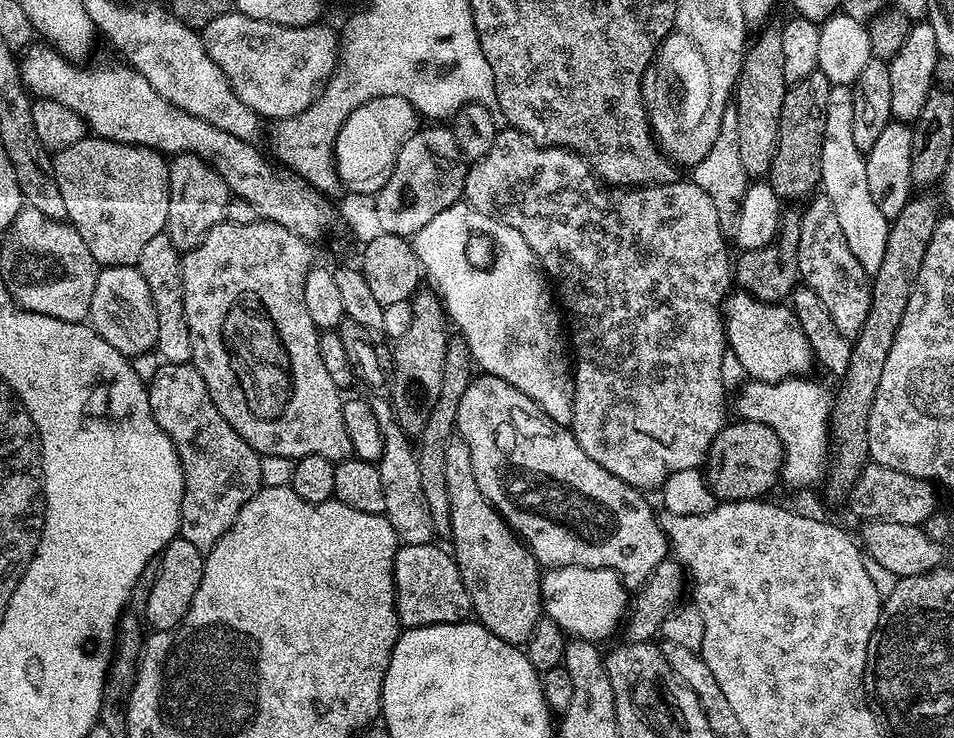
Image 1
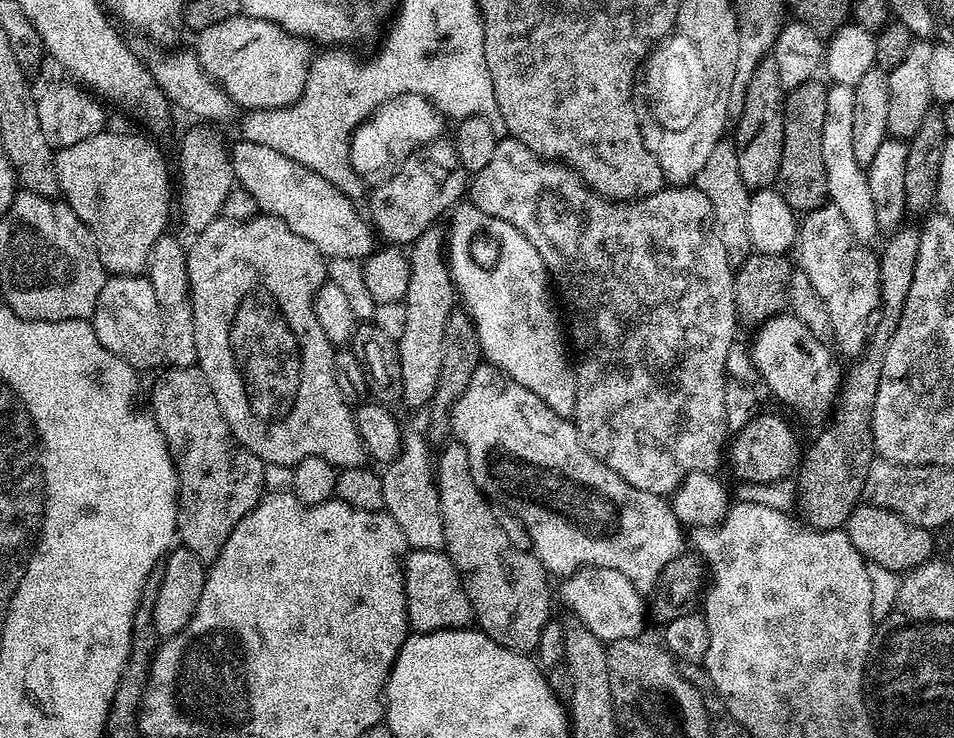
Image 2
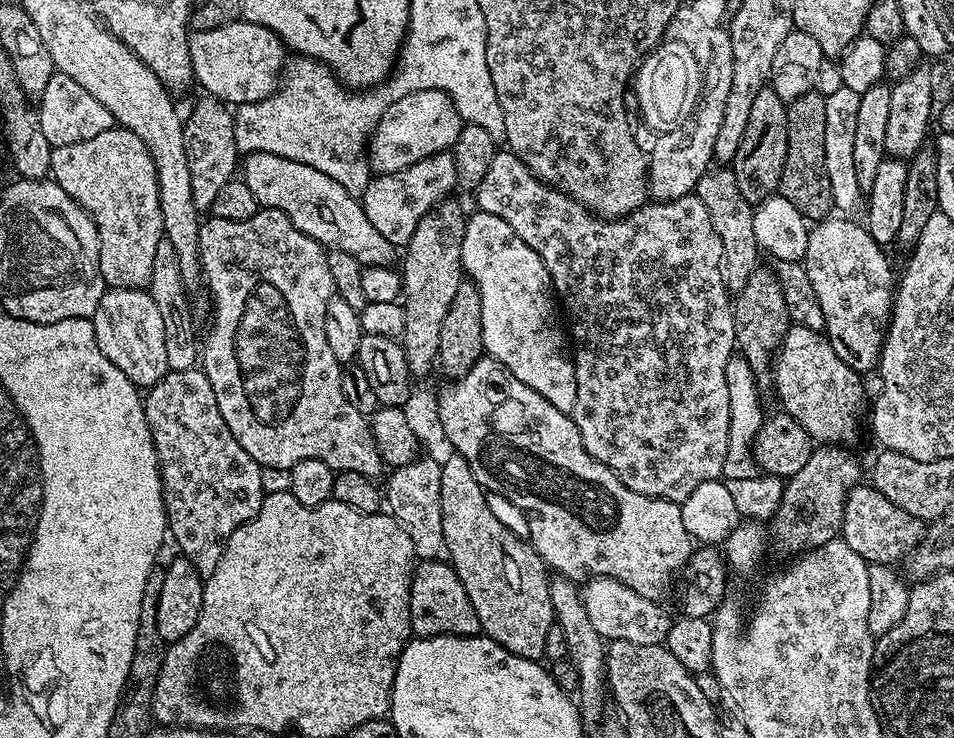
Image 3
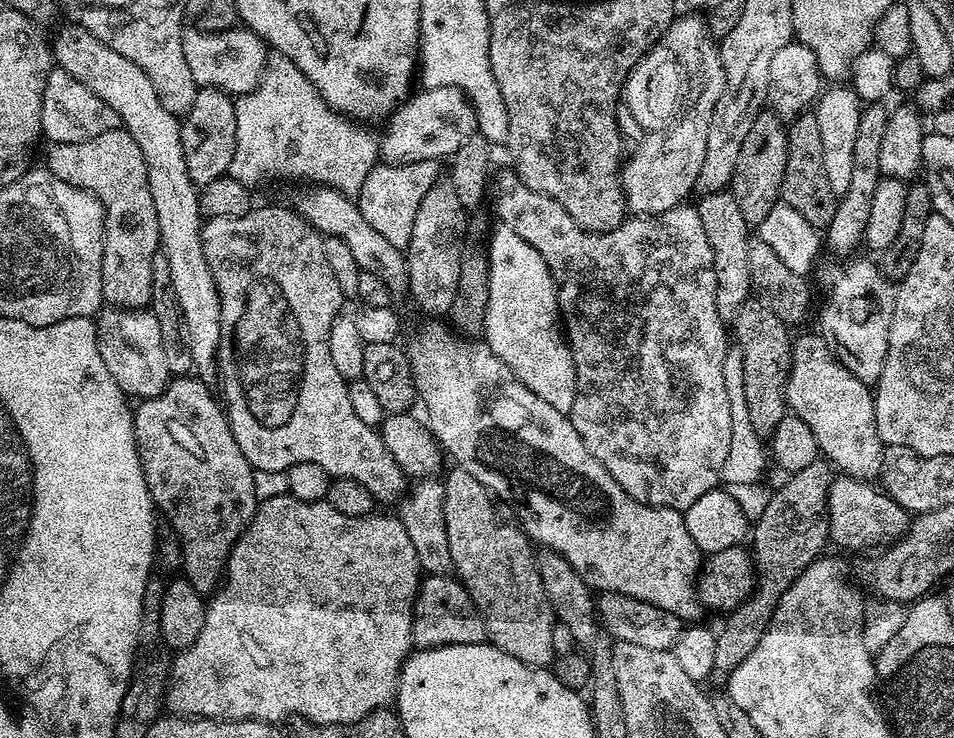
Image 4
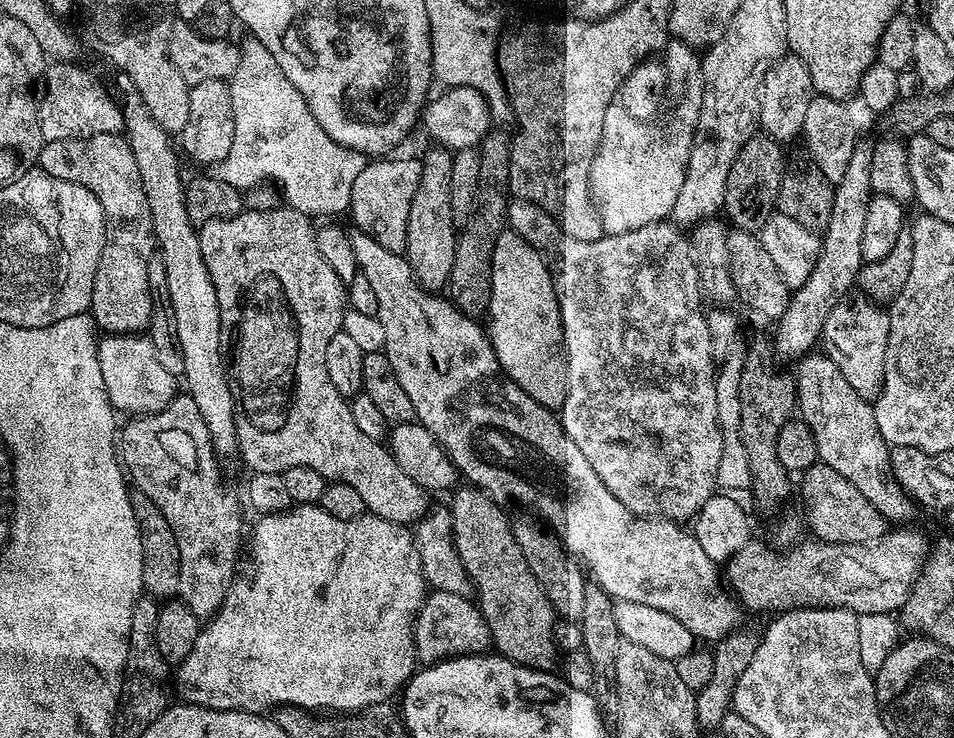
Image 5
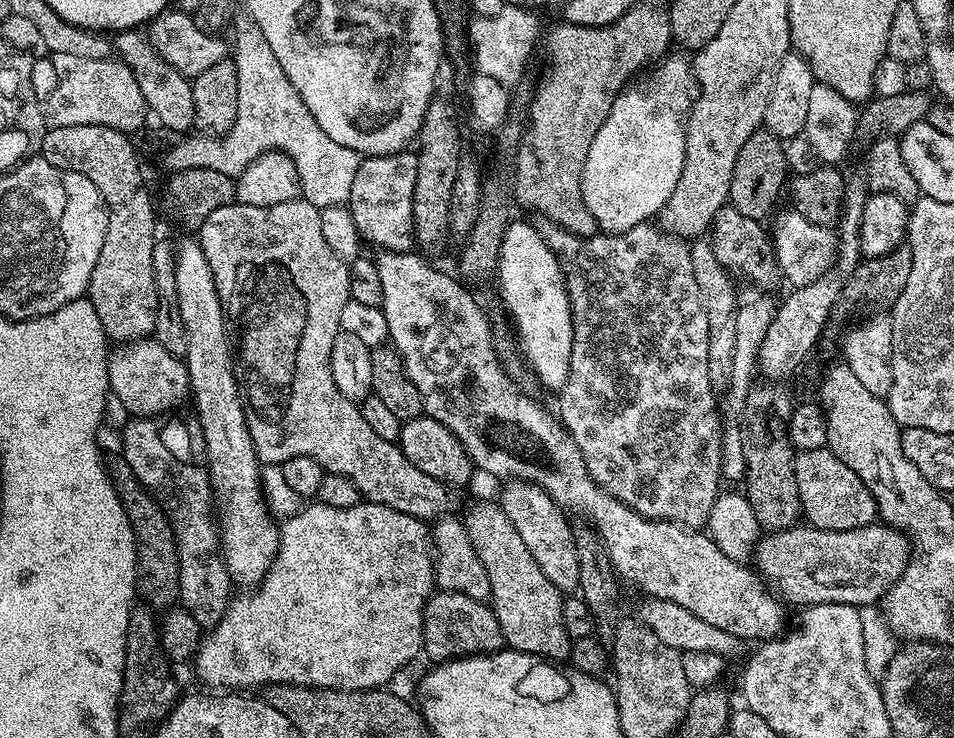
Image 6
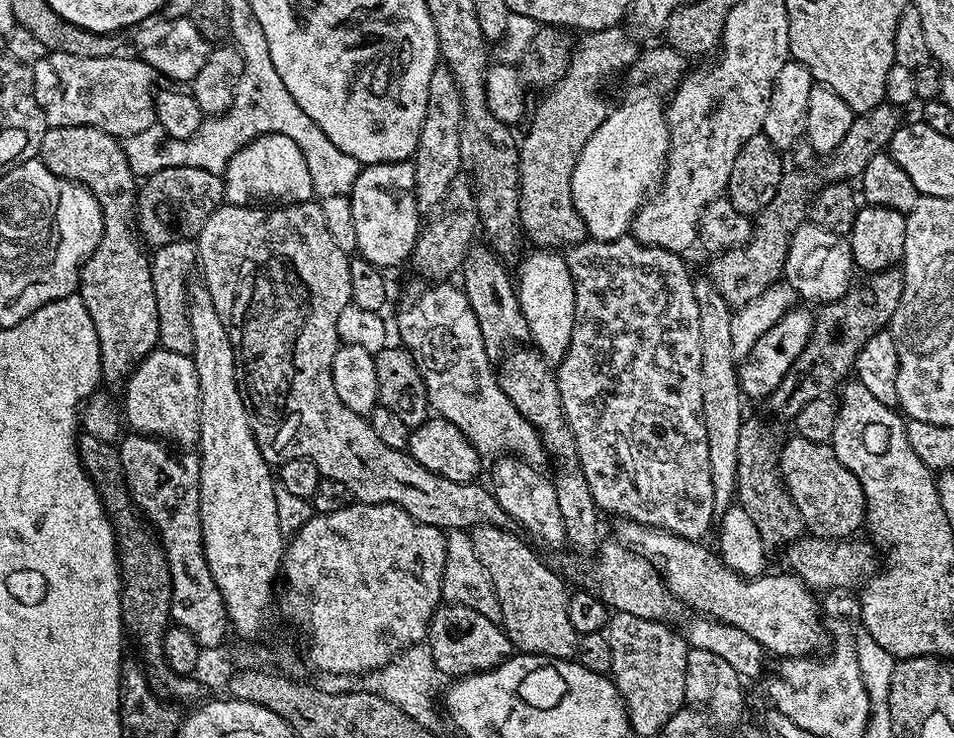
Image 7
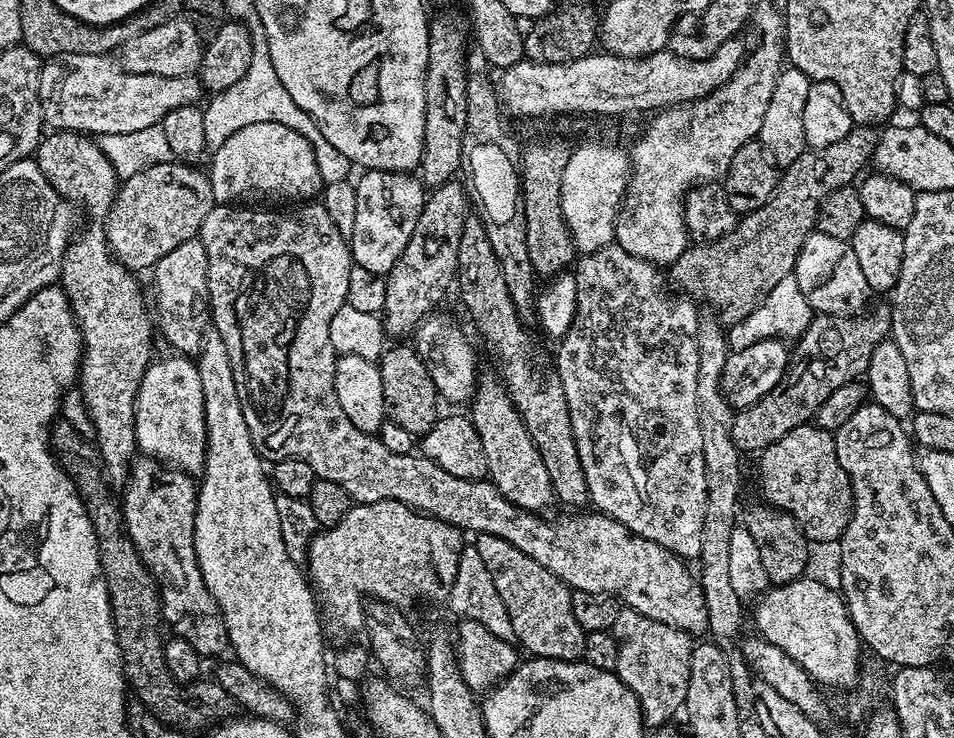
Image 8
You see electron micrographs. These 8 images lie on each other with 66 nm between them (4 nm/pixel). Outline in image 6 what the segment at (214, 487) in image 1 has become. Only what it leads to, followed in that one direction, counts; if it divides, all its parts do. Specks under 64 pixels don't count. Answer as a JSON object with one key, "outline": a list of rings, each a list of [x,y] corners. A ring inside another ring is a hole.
{"outline":[[[132,418],[122,429],[122,455],[138,482],[156,499],[166,514],[176,539],[180,567],[179,603],[202,630],[211,630],[222,622],[234,585],[224,564],[217,525],[214,523],[214,493],[208,480],[208,465],[195,456],[198,440],[180,420]]]}

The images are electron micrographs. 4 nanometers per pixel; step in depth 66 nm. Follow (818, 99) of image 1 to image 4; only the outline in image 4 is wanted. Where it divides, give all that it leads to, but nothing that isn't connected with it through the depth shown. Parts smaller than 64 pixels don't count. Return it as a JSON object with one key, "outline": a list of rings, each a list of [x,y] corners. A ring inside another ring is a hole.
{"outline":[[[809,110],[793,119],[787,125],[788,157],[786,158],[786,174],[782,174],[782,190],[780,200],[789,204],[810,226],[818,230],[827,229],[834,218],[837,197],[830,190],[830,178],[826,178],[826,166],[822,166],[822,138],[818,131],[818,118],[815,111]]]}

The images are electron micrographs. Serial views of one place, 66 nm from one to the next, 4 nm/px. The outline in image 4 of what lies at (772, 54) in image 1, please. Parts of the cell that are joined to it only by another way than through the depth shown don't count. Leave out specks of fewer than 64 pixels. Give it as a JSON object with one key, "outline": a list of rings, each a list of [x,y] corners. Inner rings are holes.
{"outline":[[[771,110],[761,111],[754,118],[754,126],[750,126],[750,134],[746,134],[746,142],[742,142],[742,150],[738,150],[738,162],[734,162],[730,185],[734,202],[738,202],[738,210],[742,210],[742,218],[749,226],[759,226],[780,200],[787,157],[788,129],[785,121]]]}

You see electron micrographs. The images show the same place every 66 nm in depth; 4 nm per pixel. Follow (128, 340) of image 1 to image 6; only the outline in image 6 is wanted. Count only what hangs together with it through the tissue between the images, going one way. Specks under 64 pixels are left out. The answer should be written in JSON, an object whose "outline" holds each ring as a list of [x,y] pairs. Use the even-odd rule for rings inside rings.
{"outline":[[[145,338],[139,342],[129,343],[111,353],[108,358],[108,386],[110,391],[122,400],[126,410],[136,418],[160,418],[171,408],[176,408],[190,396],[188,387],[188,366],[183,359],[171,356],[160,344],[155,344],[155,339]]]}

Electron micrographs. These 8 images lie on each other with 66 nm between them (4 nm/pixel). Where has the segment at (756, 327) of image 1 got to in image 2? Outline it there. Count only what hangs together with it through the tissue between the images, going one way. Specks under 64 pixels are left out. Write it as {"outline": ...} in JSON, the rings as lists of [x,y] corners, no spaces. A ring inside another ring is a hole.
{"outline":[[[791,314],[771,316],[755,332],[752,364],[764,379],[765,386],[782,403],[792,404],[793,410],[802,419],[827,421],[836,403],[836,393],[840,391],[842,379],[842,368],[836,365],[837,357],[833,349],[825,341],[814,338],[802,321]]]}

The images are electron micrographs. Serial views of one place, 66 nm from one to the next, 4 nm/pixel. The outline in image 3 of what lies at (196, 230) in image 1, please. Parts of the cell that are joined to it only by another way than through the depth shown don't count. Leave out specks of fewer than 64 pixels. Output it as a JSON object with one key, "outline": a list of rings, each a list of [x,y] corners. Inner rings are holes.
{"outline":[[[201,95],[201,100],[192,108],[184,120],[184,145],[189,162],[190,190],[196,211],[209,211],[218,196],[218,190],[226,186],[238,172],[238,153],[234,138],[234,112],[225,101],[215,96]]]}

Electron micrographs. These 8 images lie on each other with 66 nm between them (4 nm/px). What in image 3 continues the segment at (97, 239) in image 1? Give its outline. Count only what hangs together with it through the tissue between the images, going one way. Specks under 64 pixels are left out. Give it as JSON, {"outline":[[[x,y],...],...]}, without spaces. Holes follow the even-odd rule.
{"outline":[[[114,126],[95,138],[86,138],[70,146],[58,146],[50,154],[50,176],[70,198],[74,198],[86,209],[96,222],[100,239],[100,273],[108,288],[147,289],[150,274],[154,270],[154,253],[158,242],[164,239],[162,210],[158,202],[158,178],[154,158],[146,150],[146,142],[130,130]]]}

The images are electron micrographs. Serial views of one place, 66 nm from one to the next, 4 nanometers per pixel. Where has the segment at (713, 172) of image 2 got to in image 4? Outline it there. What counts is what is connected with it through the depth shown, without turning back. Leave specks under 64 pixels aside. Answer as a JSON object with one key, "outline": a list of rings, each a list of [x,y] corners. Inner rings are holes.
{"outline":[[[731,191],[705,192],[699,197],[698,211],[706,238],[712,247],[712,262],[716,266],[716,305],[718,314],[726,321],[735,321],[738,310],[750,299],[752,286],[752,267],[750,266],[750,226],[742,218],[742,210],[738,210],[738,202],[734,202]]]}

